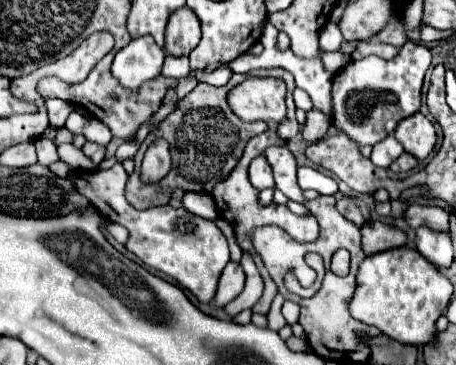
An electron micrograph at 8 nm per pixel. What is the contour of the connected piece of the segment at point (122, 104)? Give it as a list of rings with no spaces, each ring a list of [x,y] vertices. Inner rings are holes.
[[[95,68],[85,84],[65,84],[57,78],[43,78],[37,86],[37,92],[47,100],[47,98],[61,98],[61,100],[67,100],[67,102],[73,102],[75,106],[83,106],[87,108],[87,112],[95,118],[99,118],[103,124],[109,126],[111,134],[117,136],[117,138],[133,138],[137,128],[149,120],[151,114],[155,114],[155,110],[159,110],[159,104],[161,104],[161,98],[165,96],[165,90],[175,86],[177,80],[169,80],[169,78],[163,78],[163,76],[157,76],[153,78],[153,82],[147,82],[145,88],[141,90],[141,94],[135,94],[135,96],[129,96],[121,90],[119,82],[111,76],[109,68]],[[113,94],[119,94],[117,98],[113,98]]]

